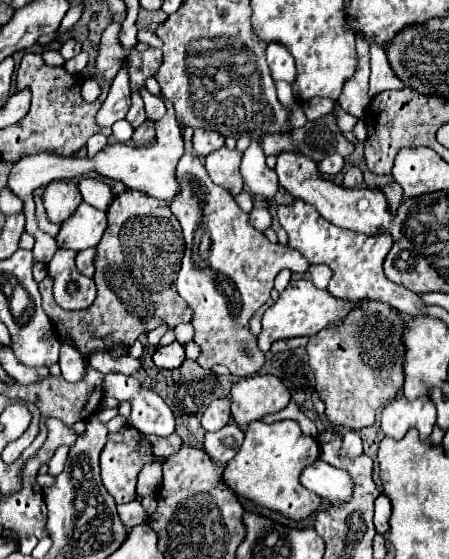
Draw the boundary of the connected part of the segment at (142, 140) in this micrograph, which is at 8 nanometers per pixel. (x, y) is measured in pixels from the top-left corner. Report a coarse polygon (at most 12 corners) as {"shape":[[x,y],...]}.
{"shape":[[153,120],[135,128],[131,140],[137,146],[149,142]]}

